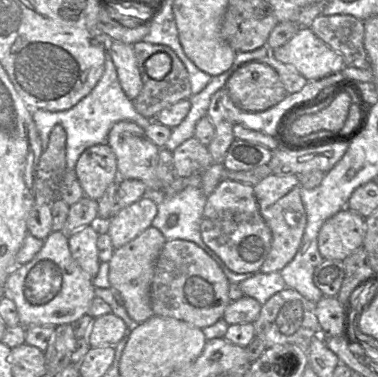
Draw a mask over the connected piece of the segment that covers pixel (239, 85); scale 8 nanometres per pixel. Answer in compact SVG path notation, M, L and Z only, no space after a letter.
M252 63L238 69L226 87L228 99L239 110L265 111L286 96L287 91L274 68L266 63Z

